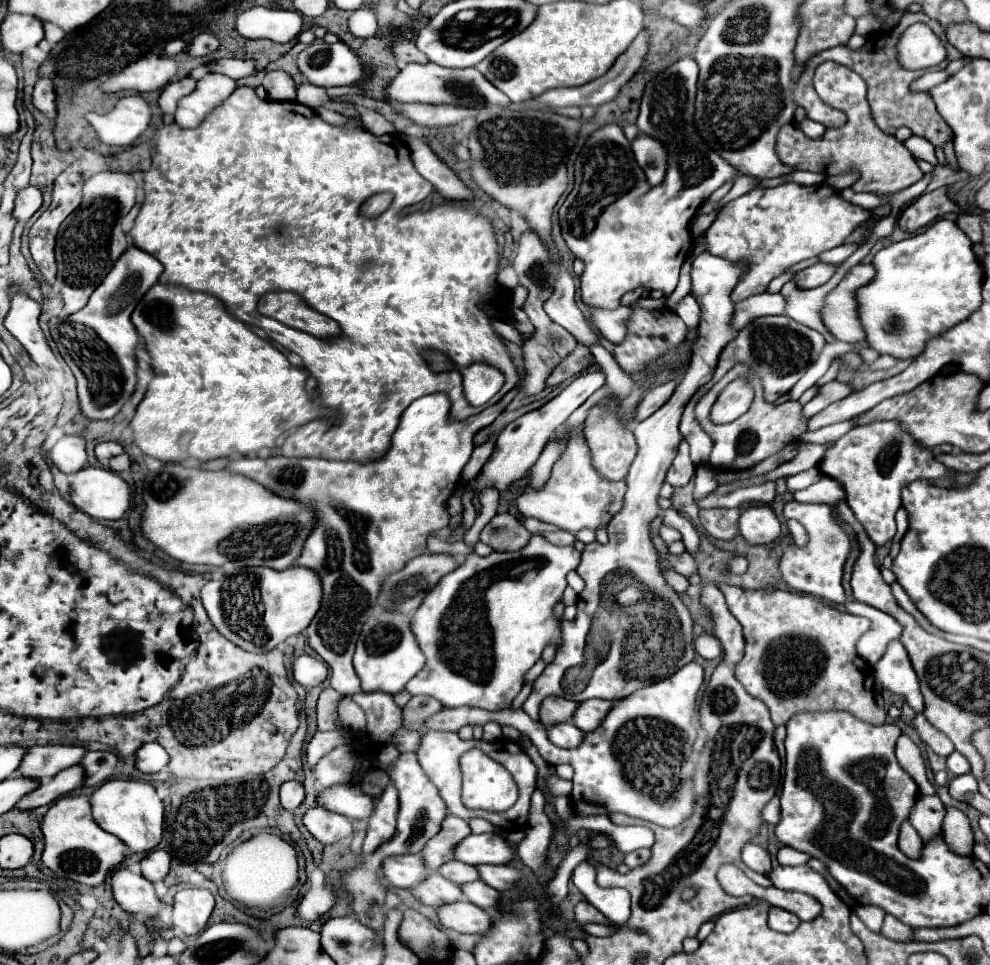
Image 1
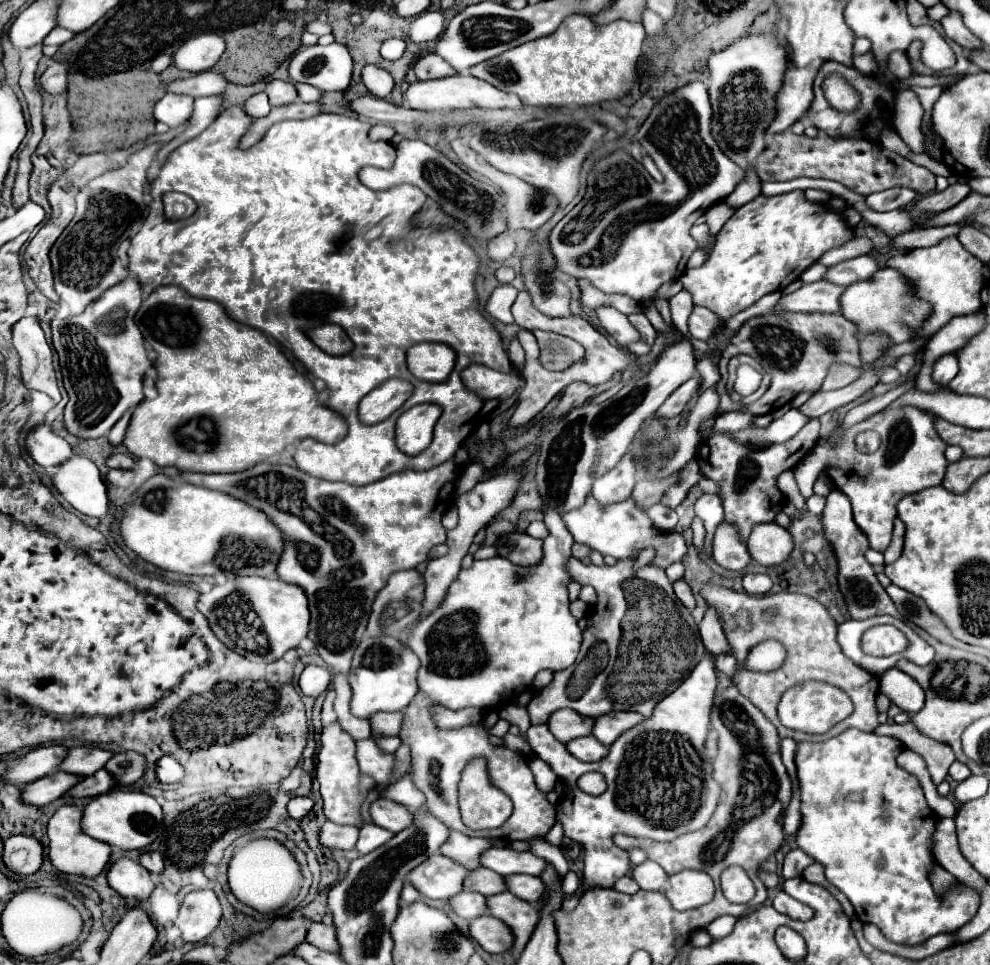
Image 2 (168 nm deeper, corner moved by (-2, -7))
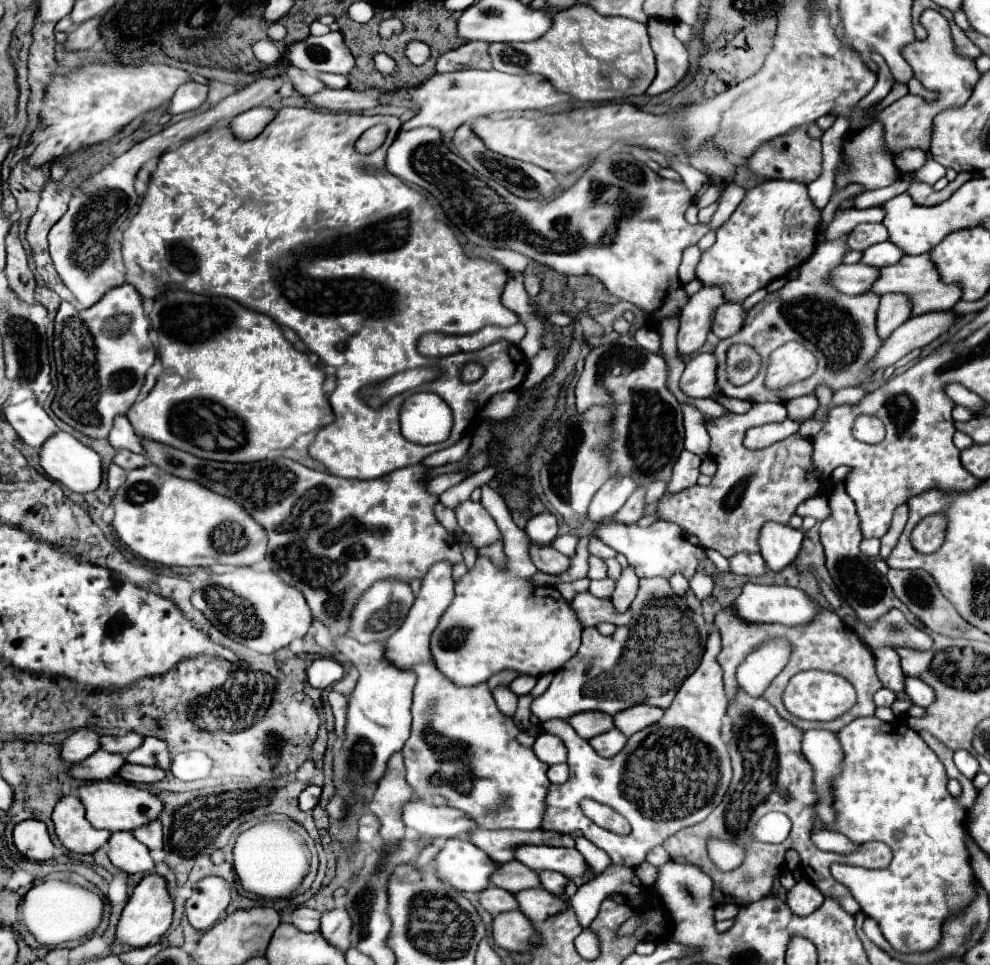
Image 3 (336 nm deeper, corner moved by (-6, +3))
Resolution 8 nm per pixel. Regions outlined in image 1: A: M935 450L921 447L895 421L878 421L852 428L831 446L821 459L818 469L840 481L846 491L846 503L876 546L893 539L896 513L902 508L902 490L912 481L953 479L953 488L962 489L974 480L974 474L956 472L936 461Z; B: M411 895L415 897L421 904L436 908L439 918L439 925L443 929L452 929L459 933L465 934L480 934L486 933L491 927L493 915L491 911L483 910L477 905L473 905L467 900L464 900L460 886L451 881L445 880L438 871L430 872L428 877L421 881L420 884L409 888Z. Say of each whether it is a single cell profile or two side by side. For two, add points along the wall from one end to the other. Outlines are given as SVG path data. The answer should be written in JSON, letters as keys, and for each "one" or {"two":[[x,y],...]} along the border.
{"A":"one","B":{"two":[[463,900],[455,900],[452,903],[445,903],[436,908]]}}

